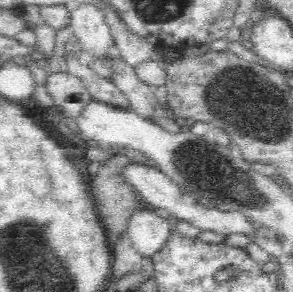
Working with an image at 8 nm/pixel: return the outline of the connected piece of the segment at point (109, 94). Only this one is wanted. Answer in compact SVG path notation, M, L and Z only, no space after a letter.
M66 55L70 73L78 77L90 92L93 100L126 110L134 111L132 103L120 92L117 86L108 78L100 77L88 65L80 64L74 55Z

